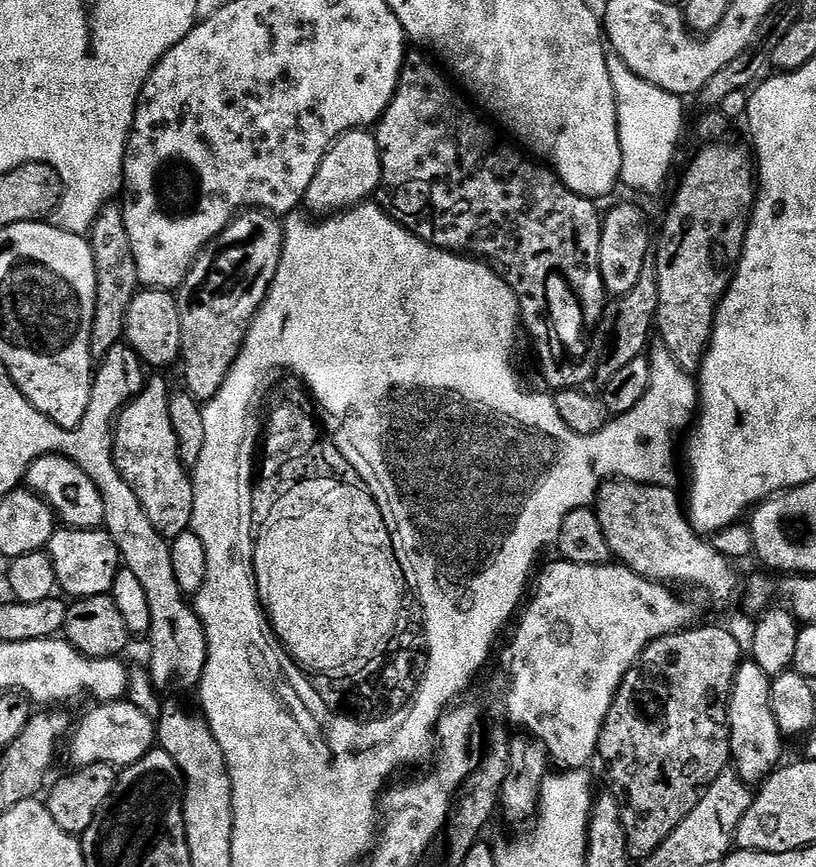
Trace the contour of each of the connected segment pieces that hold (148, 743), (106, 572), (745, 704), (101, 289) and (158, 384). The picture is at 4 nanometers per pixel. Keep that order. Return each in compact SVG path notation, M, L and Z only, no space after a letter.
M125 698L123 700L110 700L97 703L95 706L92 706L96 708L90 709L81 720L78 720L70 739L67 741L67 744L69 743L68 756L76 763L73 765L108 764L114 769L123 770L131 766L134 762L141 760L146 753L152 751L154 745L157 743L156 724L153 717L151 720L138 705L131 704L130 700Z
M57 527L46 551L54 566L59 591L68 598L109 595L114 586L114 578L120 573L122 567L118 546L103 527Z
M748 658L734 674L734 682L728 695L728 741L732 747L730 760L736 775L749 786L759 785L767 780L781 763L782 737L774 718L774 710L770 706L772 682L773 677L768 676L766 670L758 666L758 662Z
M109 202L105 204L98 214L98 218L92 224L90 243L94 254L94 266L96 267L96 301L94 302L94 322L90 334L90 350L93 361L99 362L106 354L110 353L116 344L125 339L126 314L130 310L130 302L134 302L136 293L142 288L138 278L138 262L134 262L134 250L130 246L130 234L126 234L124 210L119 203Z
M163 375L156 376L147 381L144 389L123 409L115 419L115 428L112 431L112 451L110 459L113 460L114 472L122 474L122 478L130 484L135 497L142 504L150 523L158 534L171 542L178 538L178 534L189 531L192 526L194 514L194 486L189 469L178 458L178 440L174 434L174 426L170 422L170 402L172 401L173 389L168 389L168 384L163 380Z

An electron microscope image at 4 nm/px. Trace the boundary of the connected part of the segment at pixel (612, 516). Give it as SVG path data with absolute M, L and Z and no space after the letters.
M615 478L605 480L596 496L594 511L598 522L602 522L602 534L606 534L606 542L610 542L613 557L647 580L667 584L695 584L698 588L704 588L714 600L722 602L730 599L738 588L738 576L733 569L733 563L714 550L712 544L706 541L701 533L692 529L692 524L682 507L681 497L679 500L676 494L676 488L663 488Z

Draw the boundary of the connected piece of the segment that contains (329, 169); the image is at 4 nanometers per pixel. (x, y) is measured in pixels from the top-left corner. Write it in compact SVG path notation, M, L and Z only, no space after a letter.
M368 130L344 132L330 146L326 158L322 158L322 166L318 166L318 174L314 174L310 190L306 190L303 207L309 208L307 211L316 218L347 212L349 208L371 201L377 195L381 178L382 162L375 135Z

